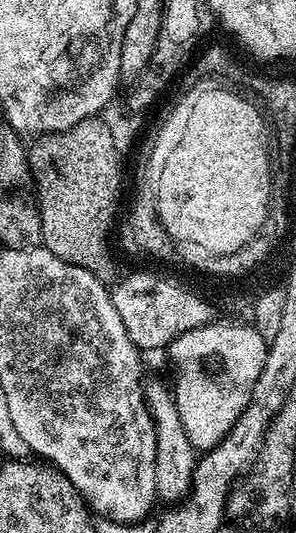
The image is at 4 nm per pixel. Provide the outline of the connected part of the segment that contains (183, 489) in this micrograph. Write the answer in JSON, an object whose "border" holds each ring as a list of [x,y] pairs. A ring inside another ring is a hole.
{"border":[[[144,381],[144,401],[152,416],[152,425],[156,429],[156,458],[154,459],[154,479],[159,500],[179,503],[188,496],[192,489],[192,476],[196,470],[198,451],[190,443],[186,435],[186,427],[182,427],[182,415],[178,415],[176,398],[173,390],[168,389],[160,381]]]}

